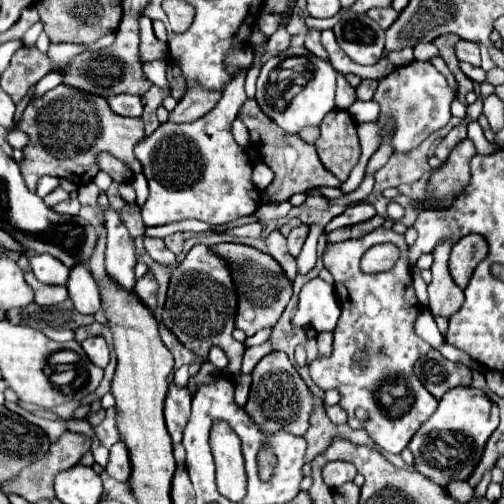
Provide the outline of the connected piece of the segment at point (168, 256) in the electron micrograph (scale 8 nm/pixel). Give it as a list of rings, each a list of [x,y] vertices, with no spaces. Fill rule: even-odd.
[[[143,237],[143,243],[145,243],[145,249],[147,253],[161,265],[173,265],[175,263],[175,255],[165,247],[163,239],[157,239],[157,237]]]

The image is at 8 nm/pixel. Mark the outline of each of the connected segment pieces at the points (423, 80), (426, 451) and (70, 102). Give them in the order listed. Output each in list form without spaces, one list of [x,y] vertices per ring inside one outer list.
[[[413,61],[411,65],[397,67],[391,75],[379,81],[375,101],[381,105],[381,117],[379,117],[379,127],[381,135],[385,135],[385,121],[393,119],[397,123],[397,129],[393,133],[393,147],[395,151],[403,153],[409,149],[415,149],[429,133],[439,131],[445,127],[451,119],[449,105],[455,99],[453,91],[449,89],[445,77],[431,65],[423,61]]]
[[[455,387],[439,401],[437,411],[413,435],[409,449],[415,457],[417,473],[447,489],[449,481],[469,481],[485,443],[499,425],[499,407],[475,387]]]
[[[59,85],[57,89],[45,93],[43,99],[29,101],[17,127],[29,135],[29,143],[23,147],[23,161],[19,163],[19,169],[25,185],[31,191],[37,189],[37,181],[43,175],[67,177],[77,187],[87,185],[99,171],[95,157],[101,151],[121,159],[133,173],[143,171],[133,153],[133,147],[145,139],[143,121],[113,113],[105,97]]]

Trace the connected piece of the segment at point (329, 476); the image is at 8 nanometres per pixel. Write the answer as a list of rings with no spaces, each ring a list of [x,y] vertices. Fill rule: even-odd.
[[[335,461],[335,463],[327,463],[323,467],[323,481],[327,487],[335,489],[347,481],[353,481],[357,475],[357,469],[355,465],[351,463],[345,463],[345,461]]]

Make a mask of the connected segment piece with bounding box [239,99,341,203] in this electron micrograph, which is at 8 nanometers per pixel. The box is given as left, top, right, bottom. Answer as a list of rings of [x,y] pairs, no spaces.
[[[247,99],[243,103],[243,107],[239,109],[239,119],[247,125],[247,129],[251,133],[251,147],[275,173],[273,183],[267,187],[267,193],[271,195],[271,203],[287,201],[293,193],[305,193],[307,189],[321,187],[321,185],[341,187],[341,181],[321,165],[315,147],[305,143],[299,135],[291,137],[289,133],[283,133],[283,129],[279,129],[279,125],[275,125],[271,119],[267,119],[267,115],[259,109],[255,99]]]

